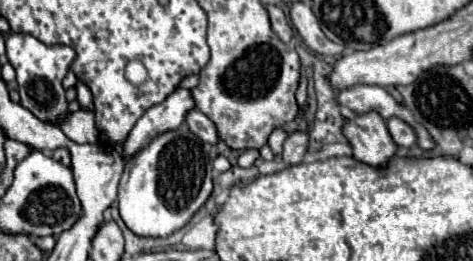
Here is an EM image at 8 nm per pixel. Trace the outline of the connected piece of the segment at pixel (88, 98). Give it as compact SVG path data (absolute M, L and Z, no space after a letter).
M78 81L78 83L76 83L76 91L78 91L80 107L84 107L84 109L92 109L92 93L90 93L90 89L88 89L82 81Z

